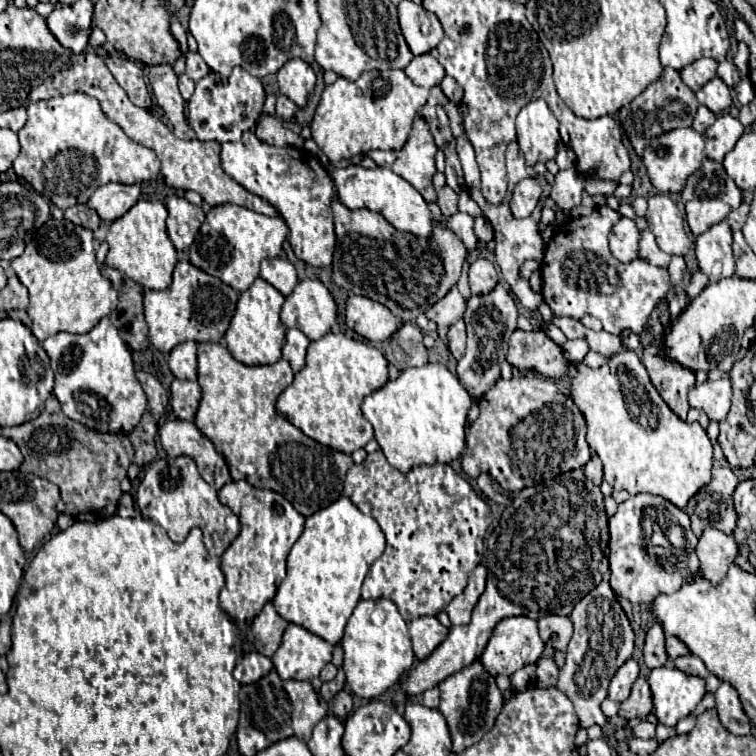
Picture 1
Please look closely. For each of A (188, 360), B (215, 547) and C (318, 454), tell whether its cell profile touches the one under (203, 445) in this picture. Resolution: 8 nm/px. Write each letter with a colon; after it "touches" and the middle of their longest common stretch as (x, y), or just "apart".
A: apart
B: touches (196, 467)
C: touches (214, 447)

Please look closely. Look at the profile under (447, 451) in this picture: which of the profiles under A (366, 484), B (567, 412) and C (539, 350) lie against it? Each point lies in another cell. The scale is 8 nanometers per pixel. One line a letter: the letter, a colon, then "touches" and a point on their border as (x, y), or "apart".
A: touches (410, 468)
B: touches (465, 441)
C: apart

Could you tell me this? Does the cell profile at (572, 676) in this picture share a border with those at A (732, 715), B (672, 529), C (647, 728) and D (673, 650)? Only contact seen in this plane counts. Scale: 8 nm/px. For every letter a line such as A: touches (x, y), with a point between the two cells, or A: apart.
A: apart
B: touches (610, 585)
C: apart
D: apart

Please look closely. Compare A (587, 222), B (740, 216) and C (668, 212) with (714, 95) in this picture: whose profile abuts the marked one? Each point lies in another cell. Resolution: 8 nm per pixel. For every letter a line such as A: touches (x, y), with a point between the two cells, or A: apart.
A: apart
B: apart
C: apart

